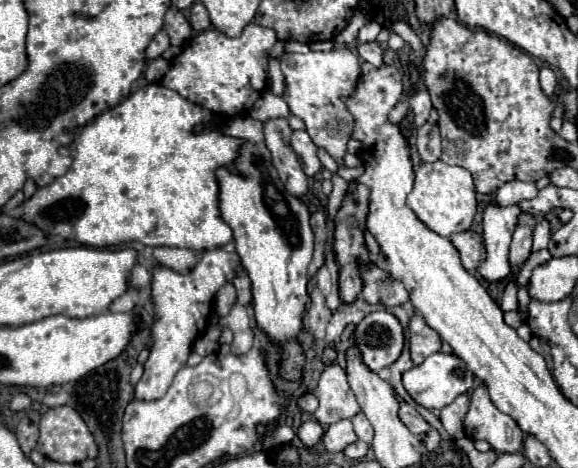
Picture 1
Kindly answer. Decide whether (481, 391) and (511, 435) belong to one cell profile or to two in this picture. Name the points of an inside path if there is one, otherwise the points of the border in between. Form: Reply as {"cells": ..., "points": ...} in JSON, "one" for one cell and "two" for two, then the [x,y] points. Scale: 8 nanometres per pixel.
{"cells":"one","points":[[495,430],[506,443]]}

